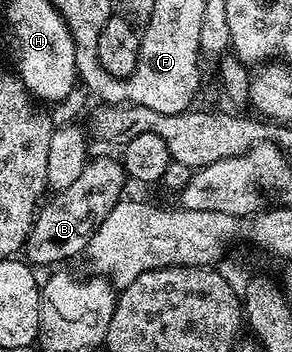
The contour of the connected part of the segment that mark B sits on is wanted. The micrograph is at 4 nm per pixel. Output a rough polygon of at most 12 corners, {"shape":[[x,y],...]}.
{"shape":[[90,159],[40,205],[28,259],[82,255],[123,199],[120,159]]}

